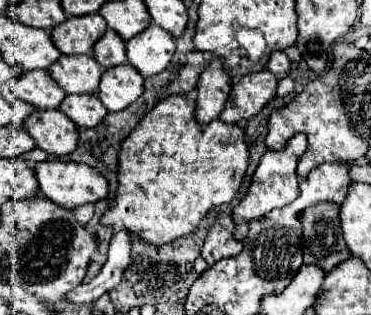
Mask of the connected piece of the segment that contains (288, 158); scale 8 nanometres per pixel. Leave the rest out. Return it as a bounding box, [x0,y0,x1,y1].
[233,134,307,240]

